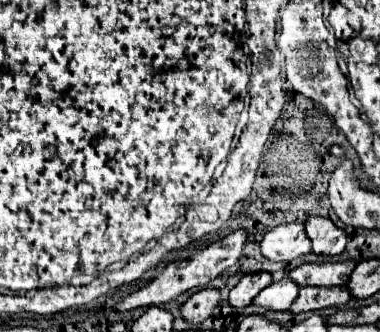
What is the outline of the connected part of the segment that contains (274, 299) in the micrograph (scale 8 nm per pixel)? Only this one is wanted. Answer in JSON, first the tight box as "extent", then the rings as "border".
{"extent":[254,278,300,310],"border":[[[282,278],[282,280],[270,284],[268,288],[264,288],[254,298],[254,304],[266,306],[270,310],[288,310],[292,306],[292,300],[296,300],[298,290],[300,288],[296,288],[296,284],[292,284],[292,280]]]}

